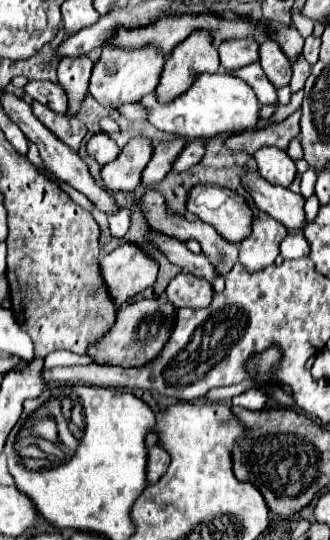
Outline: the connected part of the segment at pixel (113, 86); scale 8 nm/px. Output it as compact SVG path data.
M104 46L102 56L94 64L94 70L90 76L90 94L102 106L138 102L144 94L150 94L156 90L164 62L166 62L166 56L160 50L156 50L156 46L142 46L134 50Z

